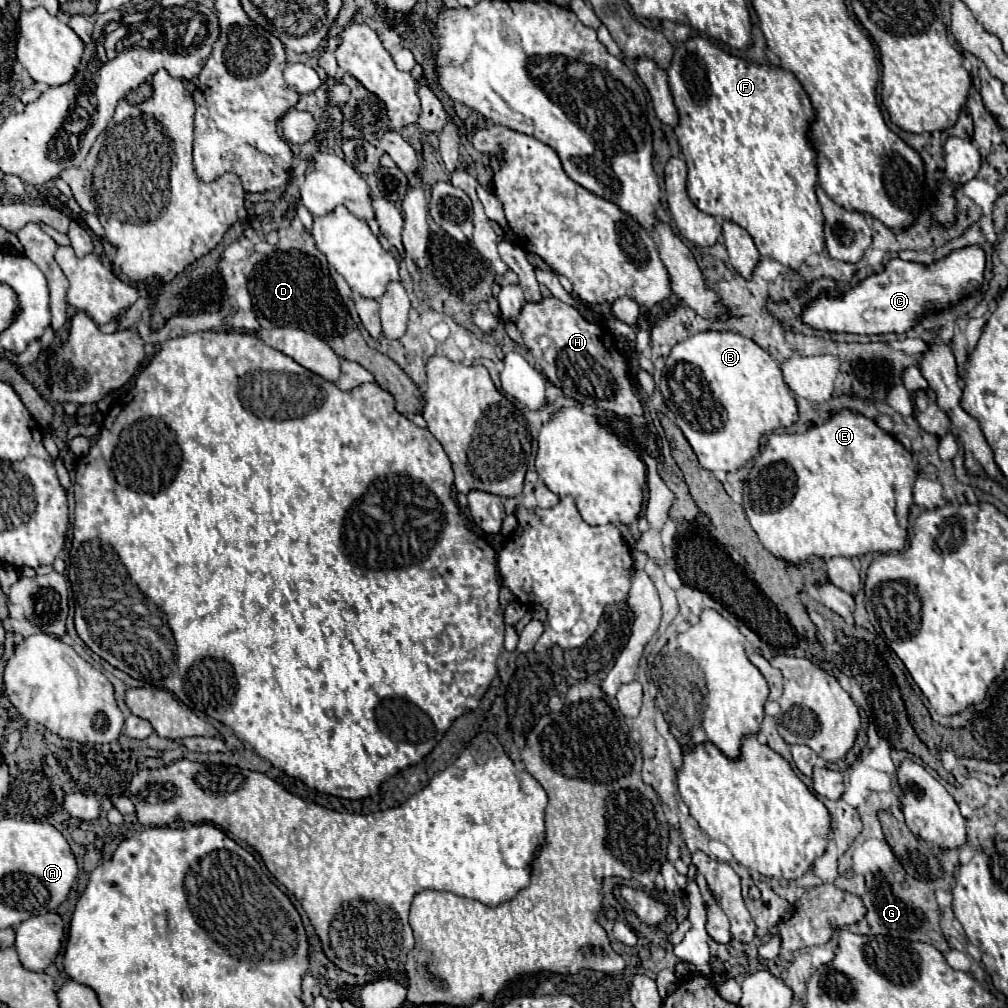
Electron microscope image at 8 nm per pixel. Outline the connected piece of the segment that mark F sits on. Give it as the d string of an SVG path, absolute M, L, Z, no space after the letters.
M705 37L677 43L667 77L679 111L675 135L689 167L691 201L703 213L747 229L761 257L773 257L785 267L801 267L809 255L821 253L825 249L823 213L815 197L815 151L807 141L807 125L815 113L797 77L779 65L761 65L729 55Z

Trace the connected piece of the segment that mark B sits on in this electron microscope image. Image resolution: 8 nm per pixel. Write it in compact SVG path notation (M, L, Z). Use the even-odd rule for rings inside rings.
M703 331L691 335L683 343L677 343L665 361L659 389L665 397L667 409L675 415L675 423L693 447L699 463L709 471L737 471L757 453L759 441L765 433L797 421L795 397L783 381L779 363L771 359L771 355L767 355L767 351L763 351L753 339L733 331Z

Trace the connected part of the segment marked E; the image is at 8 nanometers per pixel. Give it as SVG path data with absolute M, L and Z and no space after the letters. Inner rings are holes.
M841 409L835 415L831 415L825 423L813 425L807 429L805 435L799 433L771 433L767 437L767 445L759 453L759 457L753 461L751 471L749 471L749 497L743 499L743 509L747 513L747 519L757 533L759 541L767 551L771 551L775 557L785 559L787 563L801 563L801 561L811 561L811 555L819 559L829 559L829 557L861 557L865 553L889 553L889 551L901 551L905 547L907 539L907 517L909 517L909 507L913 503L913 481L917 479L917 467L911 457L911 453L889 433L885 433L877 423L857 411L851 409Z

